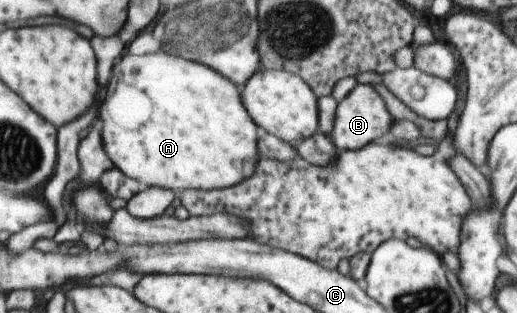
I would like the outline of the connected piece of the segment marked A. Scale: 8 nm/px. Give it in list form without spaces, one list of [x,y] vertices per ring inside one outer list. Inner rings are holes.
[[[163,49],[156,53],[145,54],[135,58],[133,55],[123,54],[121,59],[111,70],[111,78],[109,84],[106,84],[106,95],[103,102],[100,102],[99,118],[97,124],[101,130],[101,144],[105,154],[111,160],[113,166],[122,171],[129,178],[136,179],[141,184],[142,188],[164,188],[171,190],[171,192],[180,193],[182,190],[219,190],[229,189],[232,186],[240,185],[241,182],[251,178],[256,173],[257,165],[260,164],[260,155],[257,152],[257,140],[261,130],[257,124],[253,122],[252,116],[248,114],[248,110],[244,106],[240,88],[232,82],[231,79],[225,78],[224,75],[219,74],[213,70],[212,67],[185,59],[179,55],[168,54]]]

